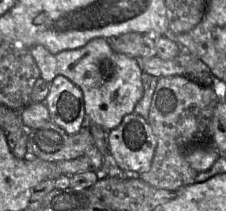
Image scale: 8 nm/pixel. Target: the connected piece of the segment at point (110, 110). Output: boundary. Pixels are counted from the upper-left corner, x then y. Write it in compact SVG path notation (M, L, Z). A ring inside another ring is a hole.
M95 38L81 48L57 54L42 45L32 46L29 52L40 70L40 77L46 82L50 84L56 76L62 75L81 89L87 122L97 124L108 132L116 128L124 116L134 112L143 96L143 71L139 58L118 53L111 41L105 38Z

